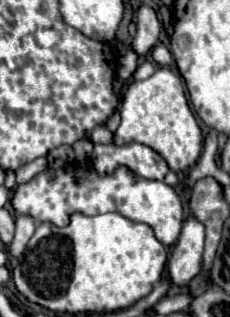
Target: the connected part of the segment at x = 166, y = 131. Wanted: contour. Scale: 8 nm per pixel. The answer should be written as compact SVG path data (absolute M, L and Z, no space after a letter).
M157 68L147 80L133 80L123 92L119 114L121 124L113 132L115 146L131 142L145 144L159 152L175 172L183 172L199 160L203 150L203 134L187 104L181 80L169 68Z

